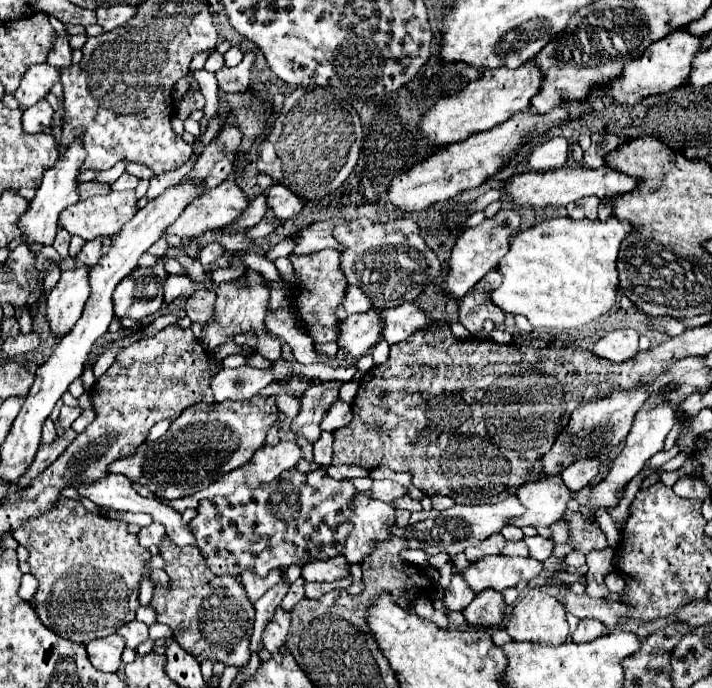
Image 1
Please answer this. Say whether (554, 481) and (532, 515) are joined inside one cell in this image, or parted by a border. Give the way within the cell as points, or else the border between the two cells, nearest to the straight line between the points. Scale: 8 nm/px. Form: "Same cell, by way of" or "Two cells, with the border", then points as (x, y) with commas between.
Same cell, by way of (541, 498)

